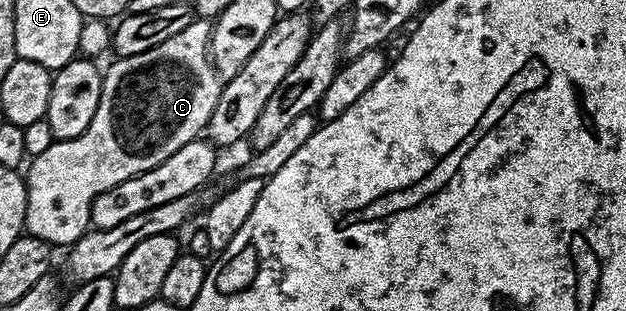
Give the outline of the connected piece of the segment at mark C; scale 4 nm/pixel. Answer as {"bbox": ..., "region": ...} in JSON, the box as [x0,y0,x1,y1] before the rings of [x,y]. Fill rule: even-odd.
{"bbox":[24,19,222,247],"region":[[[194,19],[190,27],[178,31],[178,35],[142,51],[142,55],[116,57],[109,69],[103,70],[102,99],[98,99],[98,111],[90,119],[90,127],[82,135],[65,141],[53,140],[42,155],[27,162],[26,215],[24,233],[42,239],[53,247],[71,247],[92,225],[92,204],[98,195],[126,183],[131,177],[141,177],[146,171],[158,167],[178,147],[197,140],[207,130],[208,120],[214,115],[214,107],[220,98],[222,82],[212,59],[208,56],[208,41],[212,37],[213,22],[208,19]]]}

